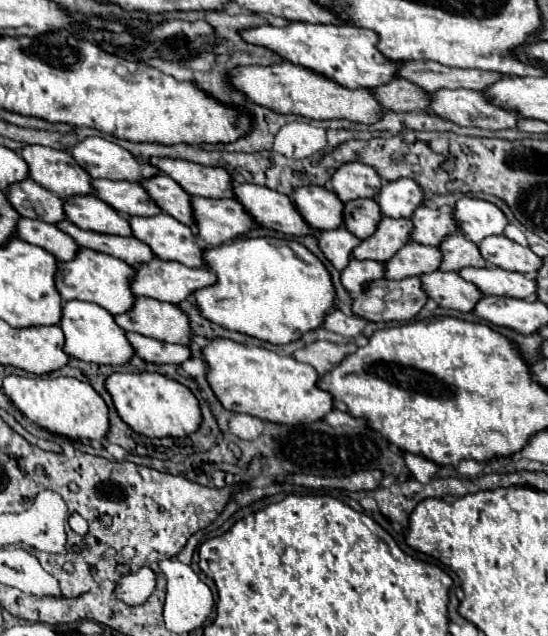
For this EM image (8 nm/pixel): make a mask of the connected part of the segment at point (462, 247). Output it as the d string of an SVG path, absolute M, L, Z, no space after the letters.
M462 233L450 235L444 243L440 243L440 251L444 253L444 261L440 271L460 271L462 267L486 267L486 259L478 251L476 243L470 243Z

